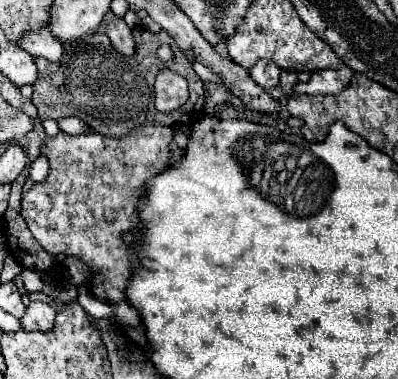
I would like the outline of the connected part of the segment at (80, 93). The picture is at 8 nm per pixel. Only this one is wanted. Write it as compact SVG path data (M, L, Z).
M141 29L141 43L137 43L137 53L133 57L123 57L111 47L111 41L105 33L91 33L77 41L65 43L65 53L59 63L51 63L43 57L37 57L39 79L33 85L33 105L39 111L39 119L53 119L61 121L65 117L79 117L83 119L93 131L121 139L127 137L131 131L145 123L161 123L161 125L175 125L179 123L193 123L203 117L203 101L205 101L205 87L203 81L195 75L191 99L179 107L179 111L161 113L155 109L155 95L153 83L157 73L163 69L163 63L157 57L159 45L169 43L177 49L175 41L165 33L151 33Z

